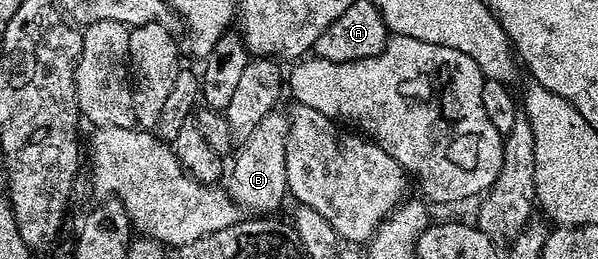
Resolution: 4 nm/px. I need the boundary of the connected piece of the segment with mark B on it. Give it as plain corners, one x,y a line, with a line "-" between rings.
274,109
267,114
253,129
253,133
242,140
243,148
236,150
233,155
235,164
230,164
229,179
231,187
229,194
231,200
240,209
249,210
251,213
275,213
283,203
283,198
288,198
287,174
285,173
285,149
287,148
287,134
289,133
289,119
279,109

